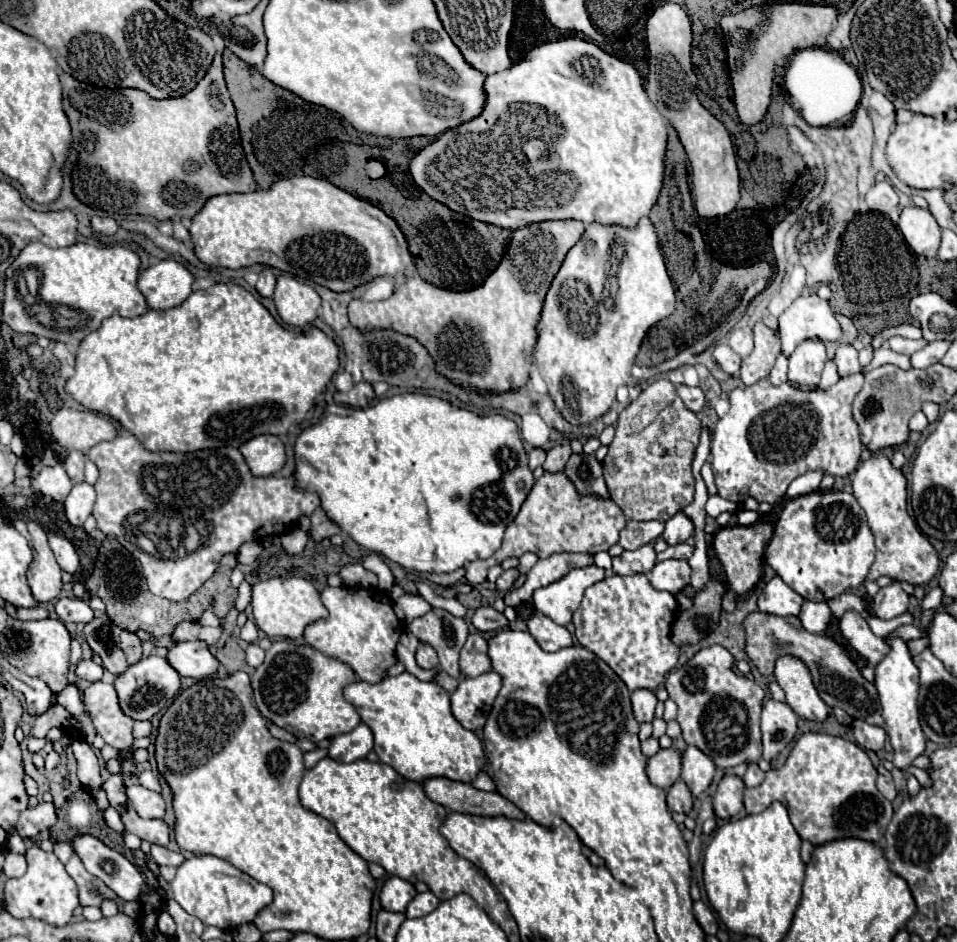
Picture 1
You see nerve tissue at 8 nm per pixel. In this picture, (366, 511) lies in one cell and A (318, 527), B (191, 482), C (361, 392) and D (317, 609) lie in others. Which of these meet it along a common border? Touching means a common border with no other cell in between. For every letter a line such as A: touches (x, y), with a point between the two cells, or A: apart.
A: touches (330, 519)
B: touches (306, 490)
C: touches (352, 406)
D: apart

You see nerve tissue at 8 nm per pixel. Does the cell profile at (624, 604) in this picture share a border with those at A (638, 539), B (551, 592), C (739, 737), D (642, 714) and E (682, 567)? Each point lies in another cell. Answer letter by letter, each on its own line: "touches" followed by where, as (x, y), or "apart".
A: apart
B: touches (583, 595)
C: touches (667, 675)
D: touches (643, 688)
E: touches (655, 587)

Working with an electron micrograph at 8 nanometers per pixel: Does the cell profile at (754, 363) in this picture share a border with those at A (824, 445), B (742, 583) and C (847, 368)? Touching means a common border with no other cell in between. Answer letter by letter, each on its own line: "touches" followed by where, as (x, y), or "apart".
A: touches (756, 382)
B: apart
C: apart

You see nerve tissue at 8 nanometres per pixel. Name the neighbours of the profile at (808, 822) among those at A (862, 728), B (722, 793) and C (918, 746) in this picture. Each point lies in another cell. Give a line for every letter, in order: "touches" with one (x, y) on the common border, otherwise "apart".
A: touches (858, 744)
B: touches (743, 798)
C: apart

